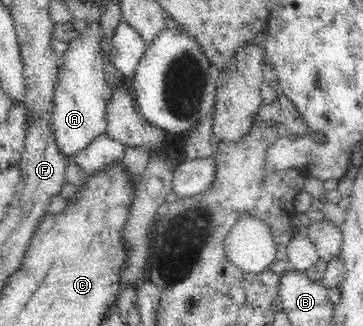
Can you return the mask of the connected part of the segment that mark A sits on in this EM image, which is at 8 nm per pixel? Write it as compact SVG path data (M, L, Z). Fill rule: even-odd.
M99 21L78 25L79 35L70 41L67 50L61 55L62 68L59 70L58 81L54 89L54 106L51 116L51 129L56 137L59 152L74 161L85 147L97 137L107 133L107 81L103 72L106 61L101 48L101 31Z

